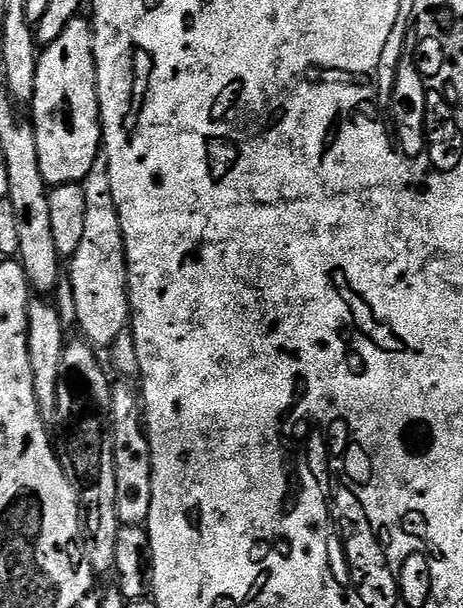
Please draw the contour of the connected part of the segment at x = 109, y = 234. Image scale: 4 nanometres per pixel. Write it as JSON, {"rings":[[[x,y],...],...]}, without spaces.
{"rings":[[[99,156],[88,172],[84,188],[87,201],[84,215],[84,237],[80,248],[69,255],[68,277],[76,298],[77,329],[85,341],[95,348],[109,348],[130,325],[130,293],[126,275],[126,249],[120,228],[116,200],[112,200],[112,180],[108,176],[108,160]]]}

